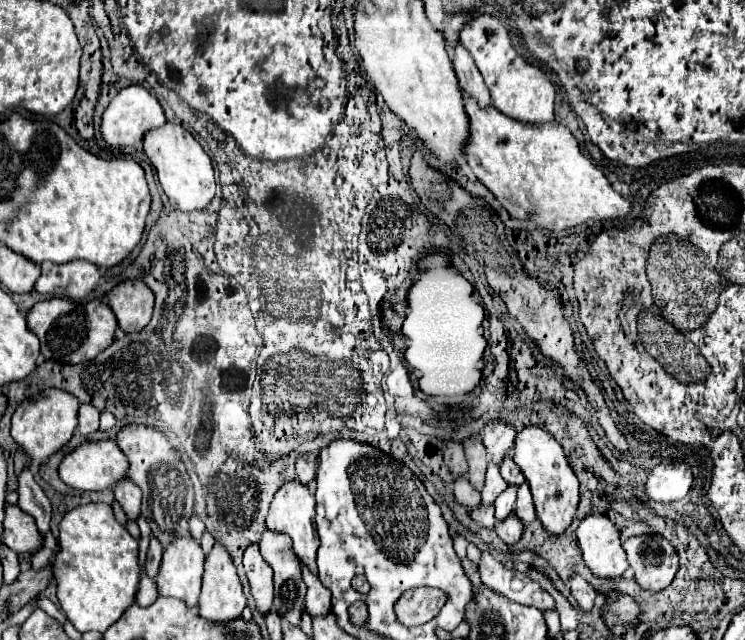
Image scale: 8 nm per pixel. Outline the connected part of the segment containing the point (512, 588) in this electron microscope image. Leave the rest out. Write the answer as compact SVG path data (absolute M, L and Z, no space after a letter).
M488 552L480 558L480 578L484 586L504 594L512 602L520 602L524 606L536 606L540 612L556 610L552 596L540 588L540 584L532 582L520 572L506 568L502 562L492 558Z

